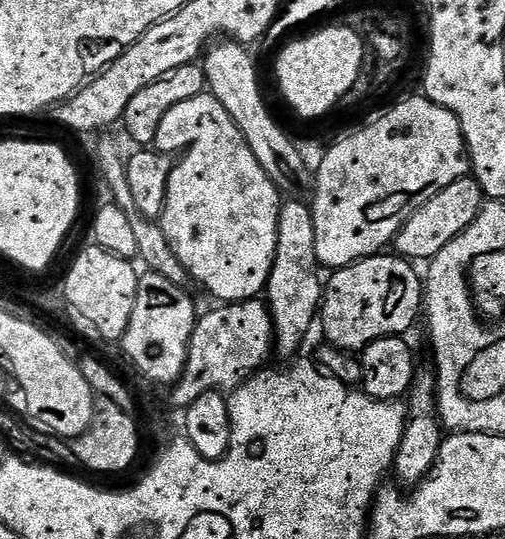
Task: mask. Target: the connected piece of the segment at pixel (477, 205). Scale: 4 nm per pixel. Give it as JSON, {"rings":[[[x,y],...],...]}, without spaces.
{"rings":[[[466,177],[447,185],[447,189],[435,193],[435,197],[427,201],[427,205],[420,207],[401,226],[400,233],[391,244],[392,250],[410,261],[432,261],[447,244],[455,241],[459,233],[463,233],[472,225],[485,202],[485,194],[482,193],[476,177]]]}

